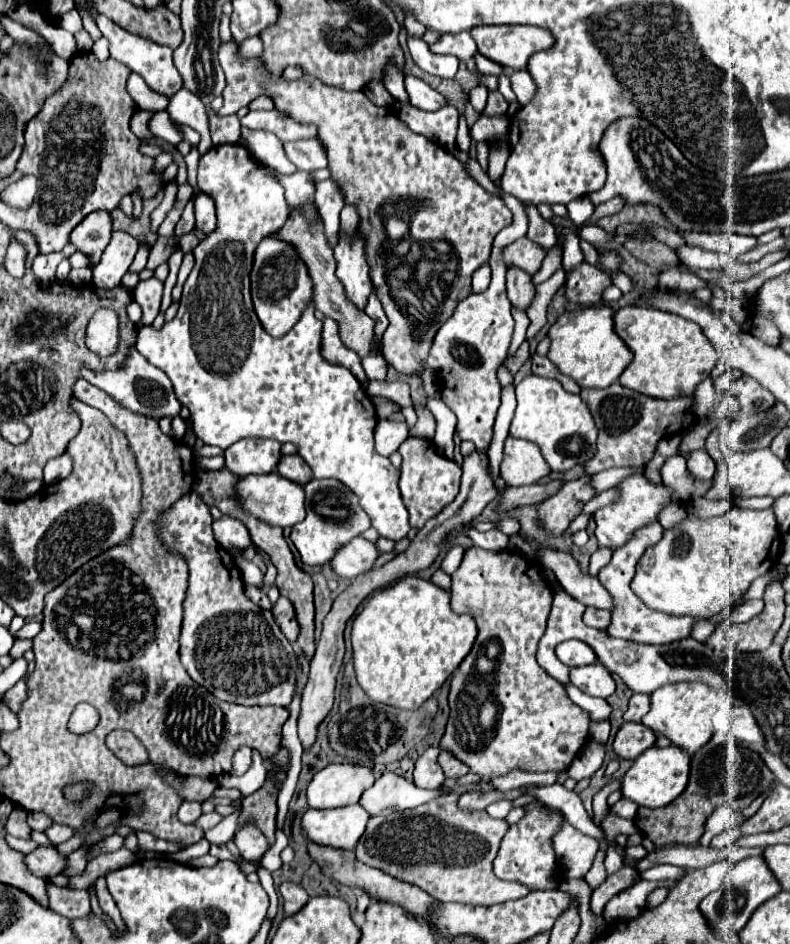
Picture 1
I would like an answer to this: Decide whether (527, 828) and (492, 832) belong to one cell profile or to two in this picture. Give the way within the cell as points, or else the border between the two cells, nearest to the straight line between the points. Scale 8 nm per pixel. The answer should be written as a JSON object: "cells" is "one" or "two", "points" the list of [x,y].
{"cells":"two","points":[[510,826],[510,830],[505,834],[499,848],[499,853],[493,862],[493,870],[500,879],[525,884]]}

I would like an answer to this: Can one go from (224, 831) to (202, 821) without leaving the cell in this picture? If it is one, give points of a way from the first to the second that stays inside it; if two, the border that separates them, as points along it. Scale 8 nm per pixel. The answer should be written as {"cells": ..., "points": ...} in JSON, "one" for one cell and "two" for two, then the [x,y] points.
{"cells":"two","points":[[204,832],[207,832],[207,830],[211,830],[211,828],[214,828],[225,817]]}

